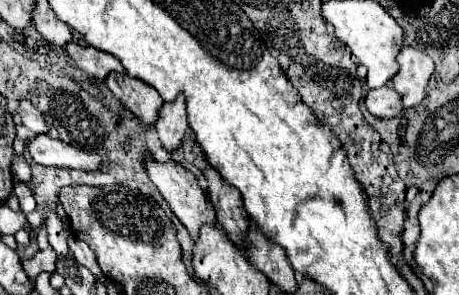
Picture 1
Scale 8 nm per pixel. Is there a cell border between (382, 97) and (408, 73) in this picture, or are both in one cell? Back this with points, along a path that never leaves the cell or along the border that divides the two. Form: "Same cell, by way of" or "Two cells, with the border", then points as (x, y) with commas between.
Two cells, with the border (389, 84), (393, 87), (393, 90), (397, 91), (397, 94), (400, 94), (403, 108), (406, 111)

